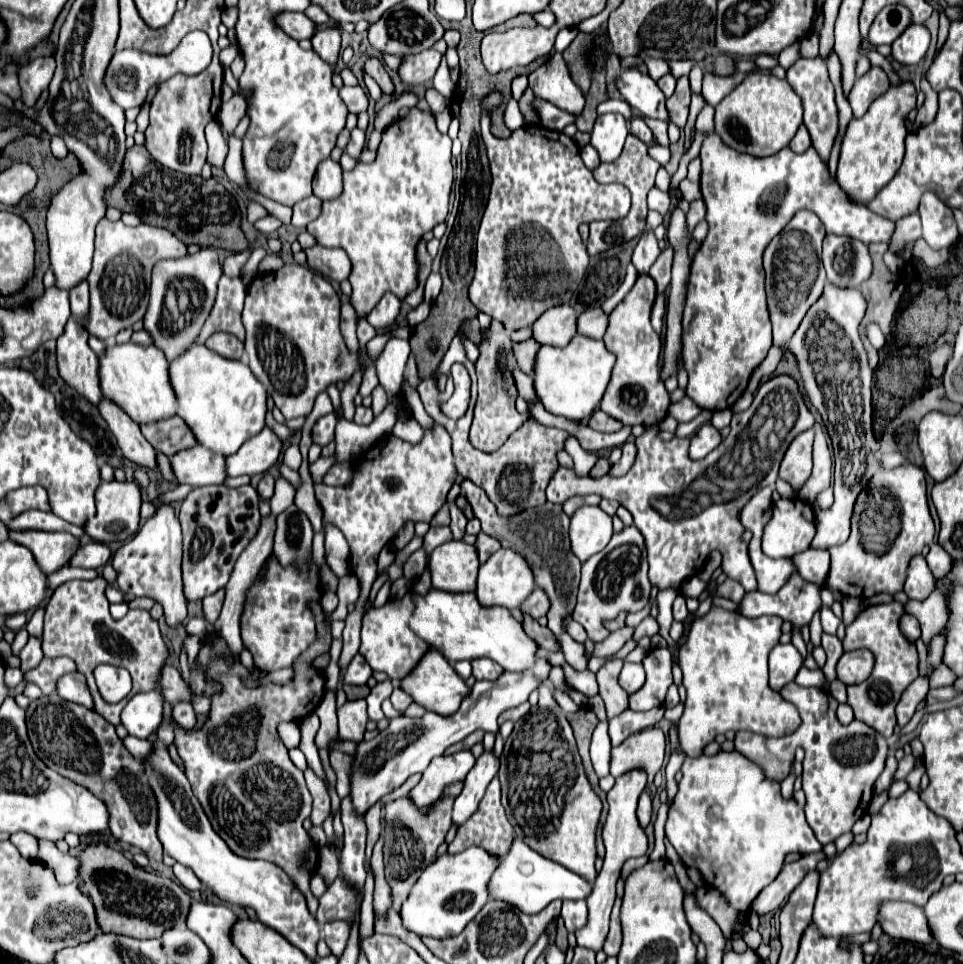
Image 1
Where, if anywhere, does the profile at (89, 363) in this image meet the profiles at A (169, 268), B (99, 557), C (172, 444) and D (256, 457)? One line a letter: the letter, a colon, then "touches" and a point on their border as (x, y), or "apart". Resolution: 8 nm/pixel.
A: apart
B: apart
C: apart
D: apart

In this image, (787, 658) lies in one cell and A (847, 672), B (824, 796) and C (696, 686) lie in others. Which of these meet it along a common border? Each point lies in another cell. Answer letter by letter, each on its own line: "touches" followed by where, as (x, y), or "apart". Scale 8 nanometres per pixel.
A: apart
B: touches (785, 684)
C: touches (768, 670)

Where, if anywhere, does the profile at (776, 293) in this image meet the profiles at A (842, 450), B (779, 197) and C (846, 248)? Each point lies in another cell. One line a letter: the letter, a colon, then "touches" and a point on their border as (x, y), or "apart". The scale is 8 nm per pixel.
A: touches (806, 312)
B: touches (763, 268)
C: touches (821, 258)

